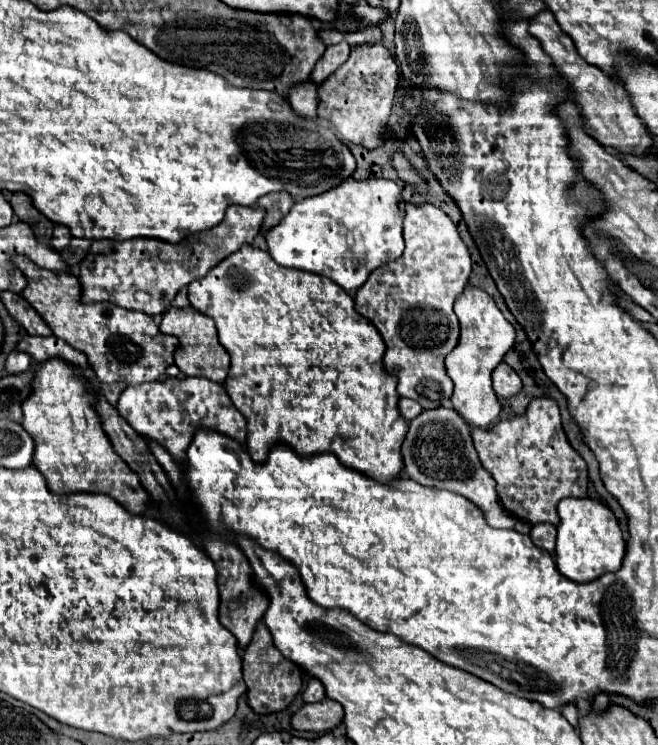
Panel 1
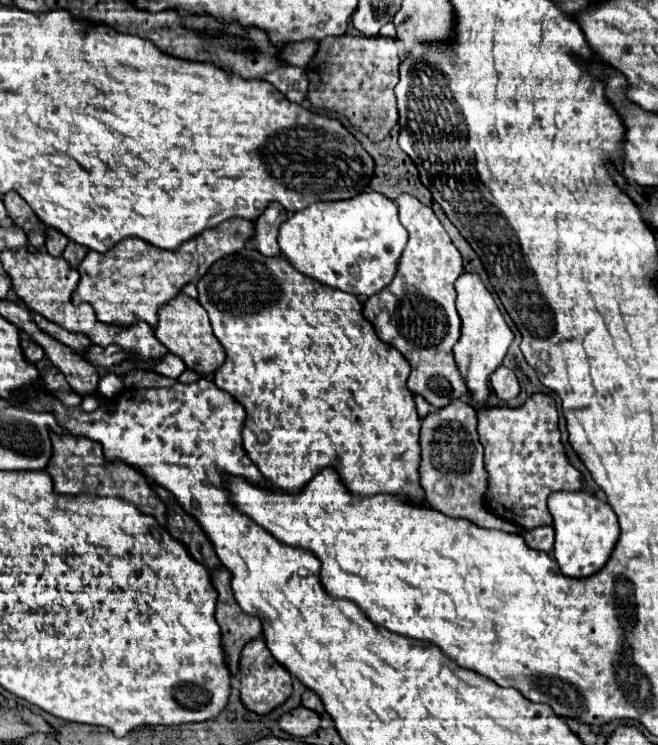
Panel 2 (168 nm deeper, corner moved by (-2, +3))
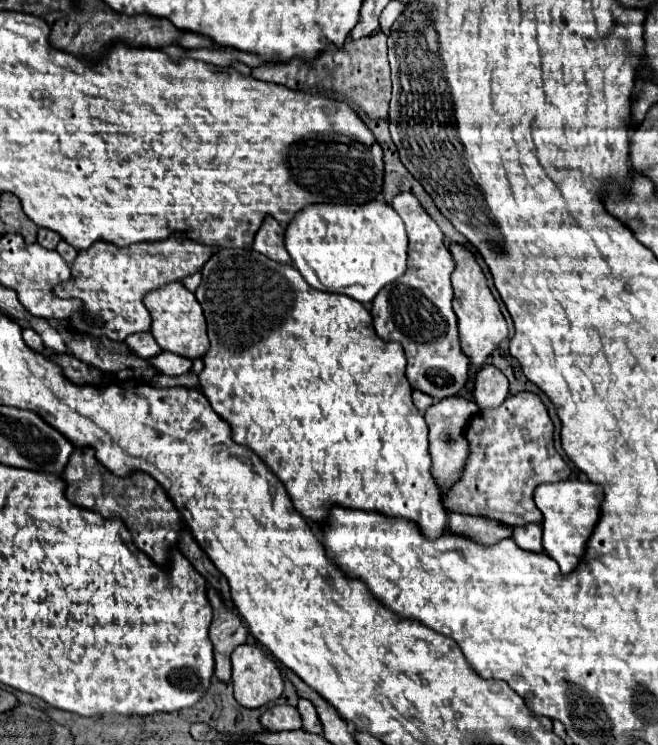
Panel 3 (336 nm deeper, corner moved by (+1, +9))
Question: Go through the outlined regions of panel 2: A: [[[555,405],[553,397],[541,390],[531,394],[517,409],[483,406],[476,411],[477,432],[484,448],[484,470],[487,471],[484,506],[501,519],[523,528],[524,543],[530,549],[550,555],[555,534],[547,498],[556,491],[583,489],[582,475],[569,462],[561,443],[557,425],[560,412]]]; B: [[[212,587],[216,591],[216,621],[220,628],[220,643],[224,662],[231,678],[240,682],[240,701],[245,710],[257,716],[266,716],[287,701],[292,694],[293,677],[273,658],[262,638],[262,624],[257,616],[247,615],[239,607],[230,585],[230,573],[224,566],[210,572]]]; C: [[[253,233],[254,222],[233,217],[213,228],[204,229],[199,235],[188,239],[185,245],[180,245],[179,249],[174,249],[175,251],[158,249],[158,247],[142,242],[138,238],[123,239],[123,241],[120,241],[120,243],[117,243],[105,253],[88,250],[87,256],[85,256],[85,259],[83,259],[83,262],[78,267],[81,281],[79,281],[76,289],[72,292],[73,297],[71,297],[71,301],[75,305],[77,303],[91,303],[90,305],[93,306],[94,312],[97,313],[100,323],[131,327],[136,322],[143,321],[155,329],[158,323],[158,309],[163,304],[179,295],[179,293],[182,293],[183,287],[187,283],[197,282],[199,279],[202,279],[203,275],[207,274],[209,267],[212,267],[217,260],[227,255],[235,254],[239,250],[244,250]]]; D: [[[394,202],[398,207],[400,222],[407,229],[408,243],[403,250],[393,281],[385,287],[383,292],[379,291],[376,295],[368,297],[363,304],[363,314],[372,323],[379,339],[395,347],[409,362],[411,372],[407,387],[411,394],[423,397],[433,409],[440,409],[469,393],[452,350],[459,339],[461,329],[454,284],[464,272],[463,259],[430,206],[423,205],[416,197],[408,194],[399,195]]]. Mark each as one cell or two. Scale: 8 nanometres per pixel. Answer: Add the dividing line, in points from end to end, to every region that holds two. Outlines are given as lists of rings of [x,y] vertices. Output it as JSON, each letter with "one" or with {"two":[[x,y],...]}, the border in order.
{"A":{"two":[[551,526],[541,525],[524,530]]},"B":{"two":[[261,638],[253,638],[242,647],[237,664],[237,676]]},"C":"one","D":"one"}

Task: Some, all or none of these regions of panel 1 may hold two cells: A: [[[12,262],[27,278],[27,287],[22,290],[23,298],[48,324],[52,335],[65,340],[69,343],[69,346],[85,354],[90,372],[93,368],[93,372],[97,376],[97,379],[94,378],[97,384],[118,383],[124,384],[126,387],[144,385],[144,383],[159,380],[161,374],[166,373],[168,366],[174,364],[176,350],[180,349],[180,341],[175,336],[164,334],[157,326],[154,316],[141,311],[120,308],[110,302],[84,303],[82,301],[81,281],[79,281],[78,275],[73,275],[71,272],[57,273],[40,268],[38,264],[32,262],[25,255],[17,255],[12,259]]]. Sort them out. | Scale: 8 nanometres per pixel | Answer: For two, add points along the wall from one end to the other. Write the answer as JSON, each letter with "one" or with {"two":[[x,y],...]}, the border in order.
{"A":"one"}

